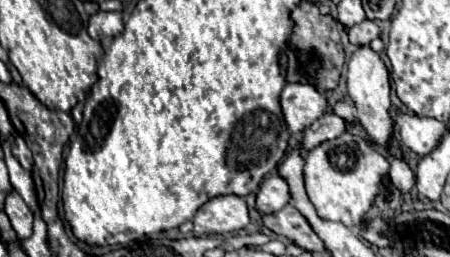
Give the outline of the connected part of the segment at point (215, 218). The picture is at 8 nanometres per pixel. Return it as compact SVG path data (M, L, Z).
M221 195L209 199L193 217L195 235L223 235L241 231L249 225L249 211L243 197Z

